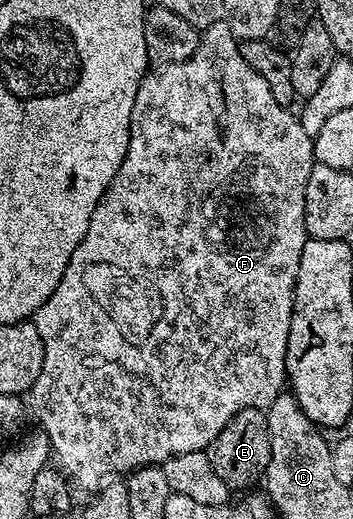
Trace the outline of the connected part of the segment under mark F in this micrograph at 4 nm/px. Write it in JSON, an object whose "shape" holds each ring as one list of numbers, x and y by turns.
{"shape":[[221,21,208,26,200,34,196,51,186,61,154,68,152,71,146,72,145,78,139,83,139,91,135,95,135,107,131,107,127,155,123,159,115,179,111,179,111,183,99,199,99,203,91,215,91,223,87,223,87,235,83,235,79,247,75,247,75,251,67,263,67,271,63,271,63,279,59,279,59,287,55,287,55,291,49,296,47,303,43,303,43,307,39,307,35,314,35,324,39,335,43,339,45,355,43,357,43,371,39,371,39,379,35,379,31,390,33,413,37,416,38,423,41,424,38,426,49,436,49,448,56,464,60,466,66,478,78,490,81,488,96,491,106,484,107,479,114,475,129,475,134,470,145,466,162,466,166,459,175,455,187,455,191,451,208,450,219,435,219,431,223,431,223,427,227,427,229,420,235,415,239,415,239,411,244,409,268,410,269,405,275,403,275,399,286,388,285,356,287,355,287,335,289,334,291,315,293,314,293,292,299,275,299,259,303,259,303,247,307,240,305,192,307,191,307,178,310,177,315,164,313,138,307,135,307,131,303,131,298,114,289,112,293,111,290,111,286,106,275,103,275,95,271,95,271,87,267,87,267,83,263,83,261,76,243,59,238,38,234,37,232,31]]}

